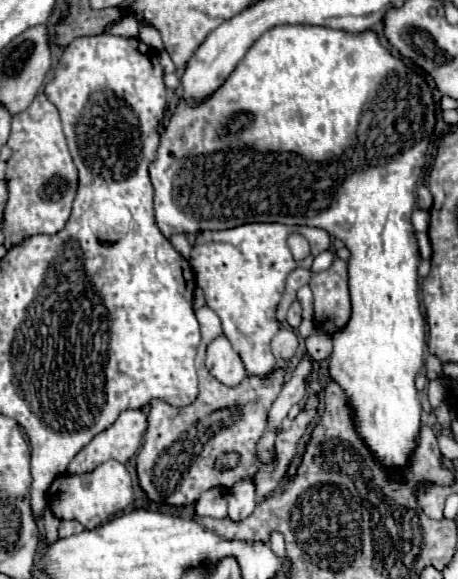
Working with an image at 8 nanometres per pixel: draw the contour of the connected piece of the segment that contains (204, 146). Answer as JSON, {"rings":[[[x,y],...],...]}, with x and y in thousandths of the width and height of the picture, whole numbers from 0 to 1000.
{"rings":[[[614,43],[574,57],[548,85],[535,92],[531,105],[513,116],[509,130],[491,136],[491,143],[456,168],[448,178],[430,178],[413,185],[395,168],[369,216],[352,226],[343,271],[325,285],[330,316],[338,323],[338,382],[347,399],[373,413],[386,402],[439,402],[439,399],[487,399],[509,396],[535,385],[622,385],[622,389],[679,389],[701,392],[731,413],[745,413],[753,427],[766,434],[762,447],[762,503],[771,541],[753,565],[727,575],[727,617],[718,620],[718,648],[762,689],[762,706],[771,710],[771,731],[779,737],[779,751],[849,820],[849,831],[876,831],[893,807],[893,796],[910,775],[910,758],[919,744],[919,696],[906,668],[906,651],[919,644],[928,620],[928,551],[915,534],[910,516],[910,458],[915,434],[910,413],[897,389],[897,364],[906,358],[902,326],[910,309],[919,306],[928,285],[928,261],[937,250],[937,230],[950,216],[950,181],[928,133],[884,112],[884,105],[858,98],[845,85],[832,81],[823,60],[814,54],[797,54],[784,60],[766,60],[753,54],[718,50],[718,47],[683,47],[683,43]]]}

